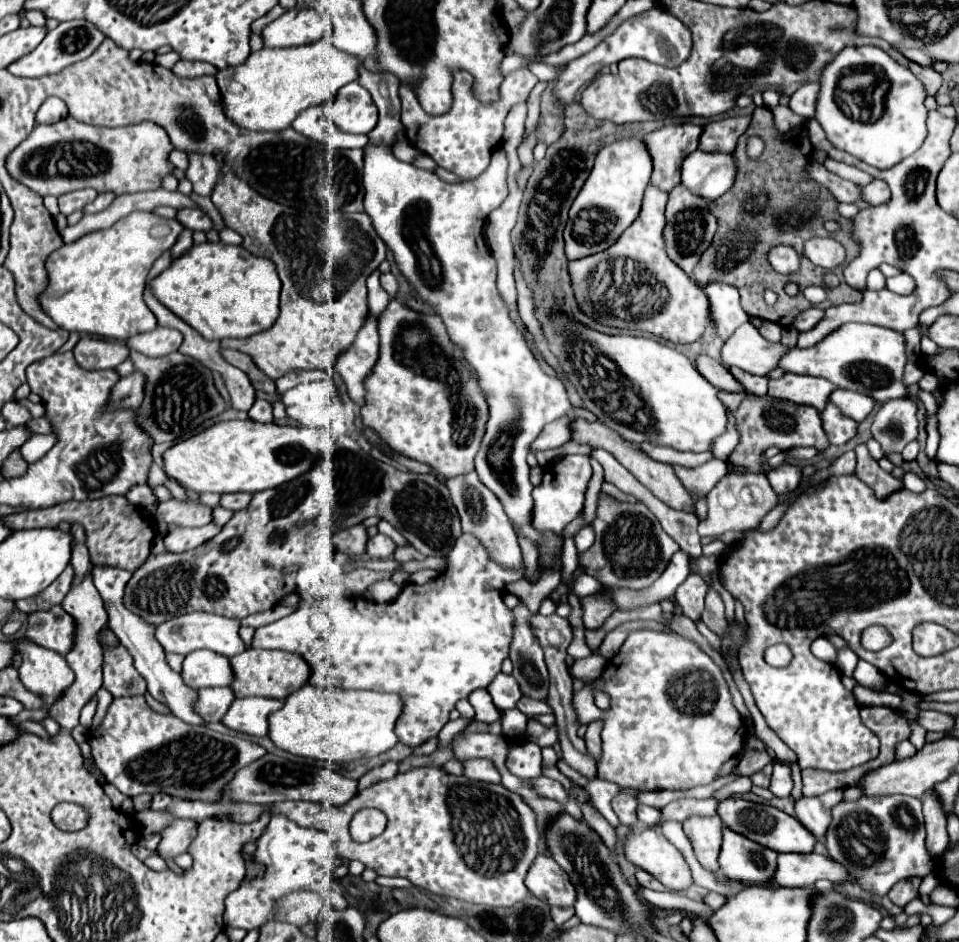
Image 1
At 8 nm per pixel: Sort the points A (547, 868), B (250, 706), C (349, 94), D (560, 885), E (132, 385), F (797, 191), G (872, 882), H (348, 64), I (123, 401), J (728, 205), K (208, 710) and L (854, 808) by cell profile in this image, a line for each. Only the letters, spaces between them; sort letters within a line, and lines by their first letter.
A D
B
C
E I
F J
G L
H
K

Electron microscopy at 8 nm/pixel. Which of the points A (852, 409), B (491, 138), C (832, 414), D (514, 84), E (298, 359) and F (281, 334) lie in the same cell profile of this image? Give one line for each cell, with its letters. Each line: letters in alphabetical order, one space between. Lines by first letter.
A
B D
C
E F

